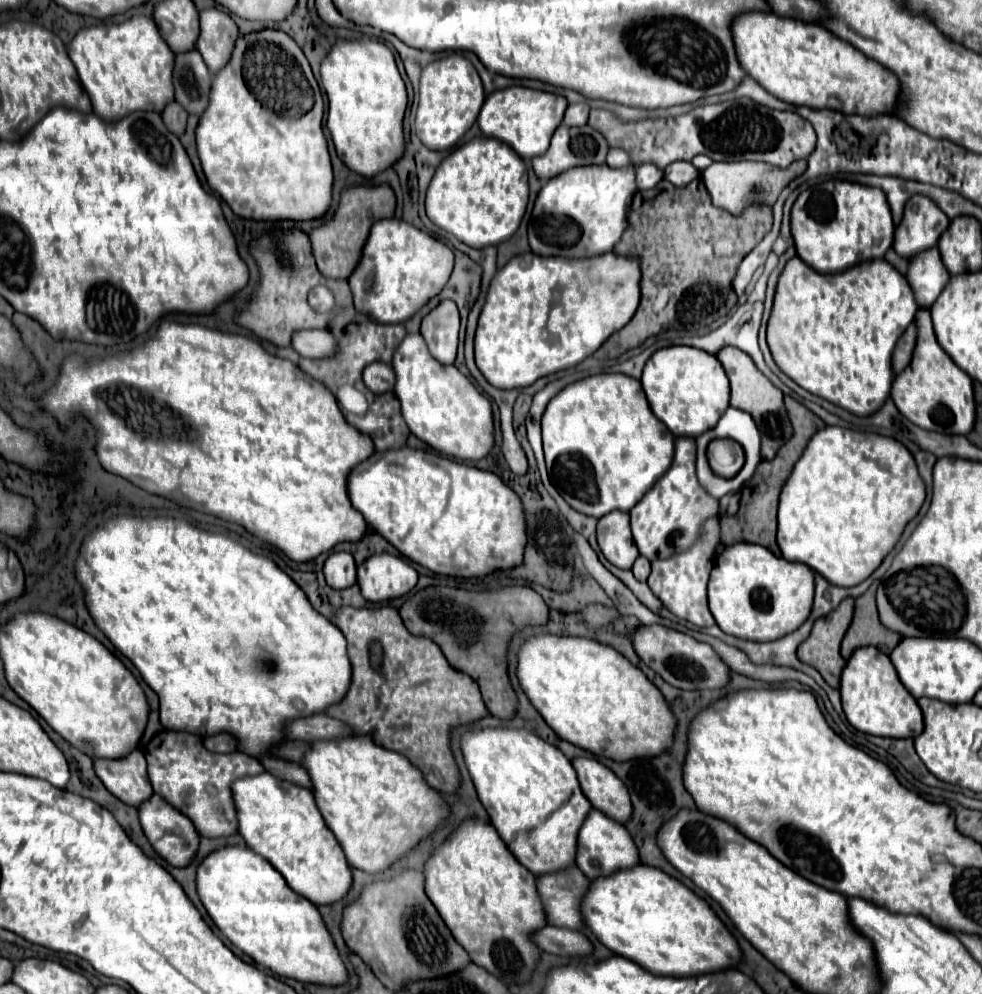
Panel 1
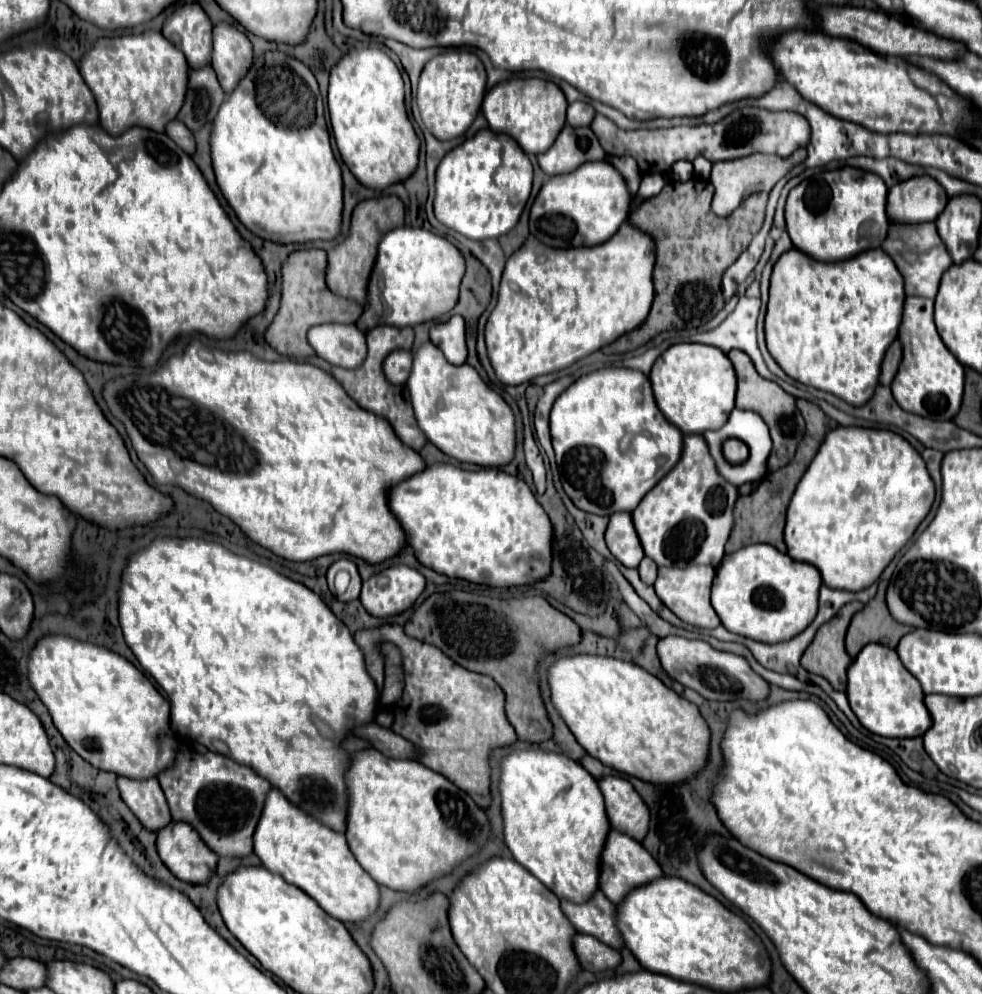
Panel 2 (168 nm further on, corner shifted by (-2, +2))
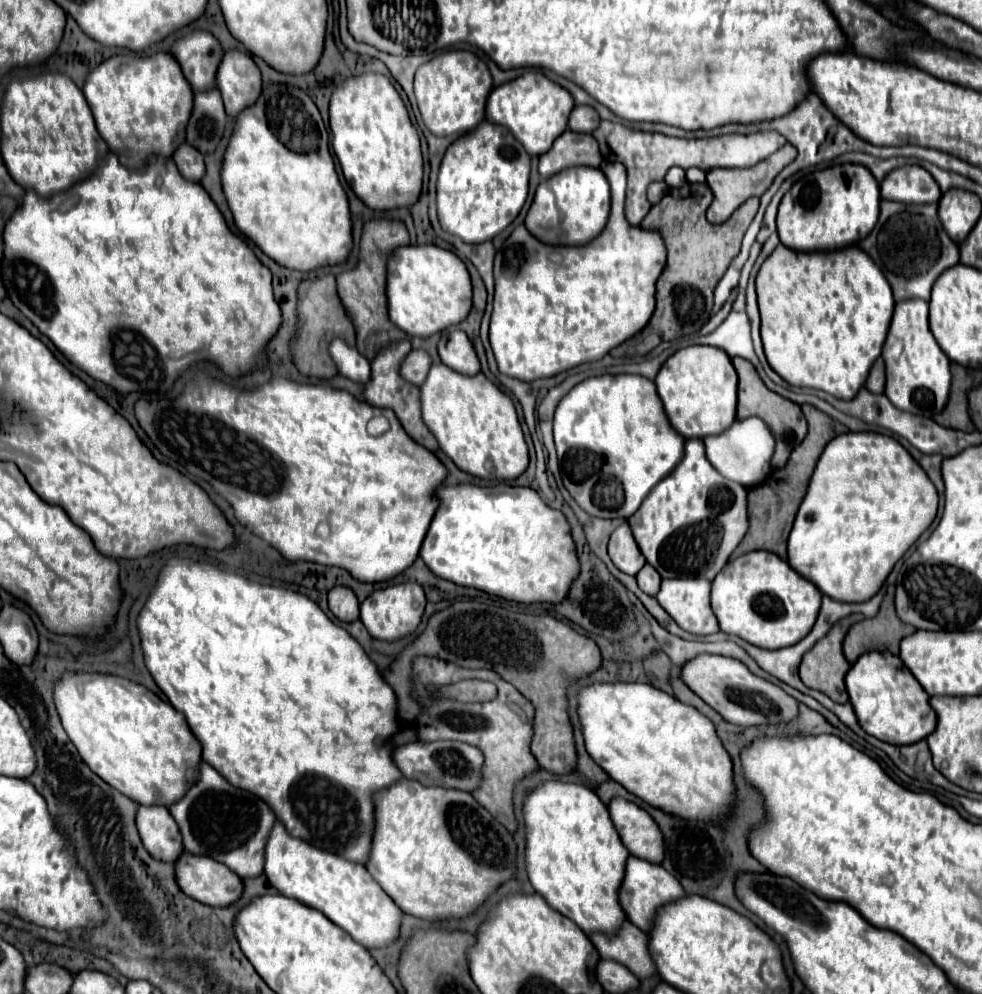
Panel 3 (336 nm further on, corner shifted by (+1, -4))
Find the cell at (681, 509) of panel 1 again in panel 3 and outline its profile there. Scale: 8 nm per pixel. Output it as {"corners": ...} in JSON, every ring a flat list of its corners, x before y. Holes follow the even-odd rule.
{"corners":[[686,440,684,460,654,486,642,506,628,518,634,540,642,550,646,562,658,570,662,578,708,578,712,580,726,564,732,550,740,544,748,530,746,514,746,488,720,476,706,460,702,440]]}

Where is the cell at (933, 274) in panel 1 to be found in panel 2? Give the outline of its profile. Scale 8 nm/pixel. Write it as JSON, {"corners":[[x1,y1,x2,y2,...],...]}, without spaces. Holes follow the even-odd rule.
{"corners":[[891,222,887,238,885,242,881,242,881,250,885,250,893,258,897,270,901,272,907,296,935,298,943,272,953,264,943,240,937,234,935,222,921,222,921,224]]}

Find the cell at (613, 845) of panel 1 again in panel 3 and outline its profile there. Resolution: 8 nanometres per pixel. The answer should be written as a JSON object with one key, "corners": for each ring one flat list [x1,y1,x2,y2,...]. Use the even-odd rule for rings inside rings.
{"corners":[[632,854,628,856,628,860,626,860,626,874,624,874,622,886,618,890,618,902,620,902,626,918,632,924,636,924,642,930,648,930,650,928,650,918,654,916,656,908,666,904,666,902,670,902,670,900,678,900,682,896,684,896,682,886,662,866,652,864,648,860,640,860,640,858,632,856]]}

